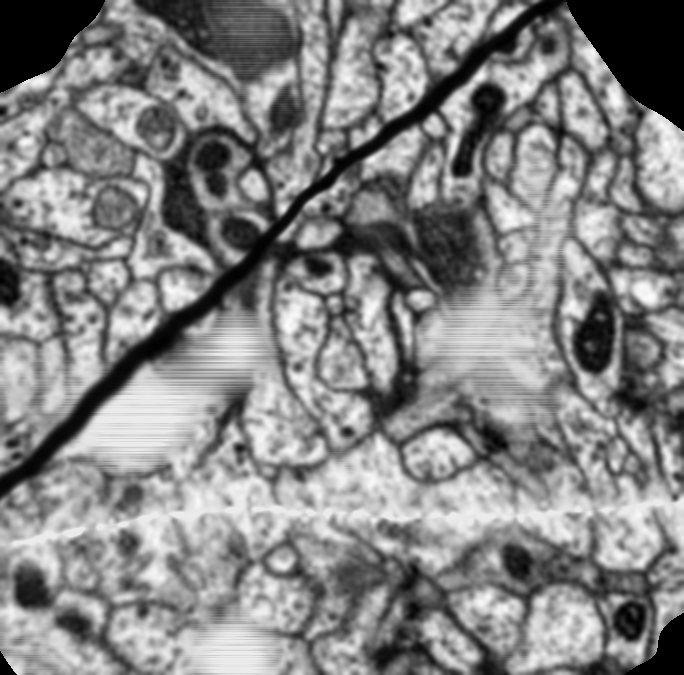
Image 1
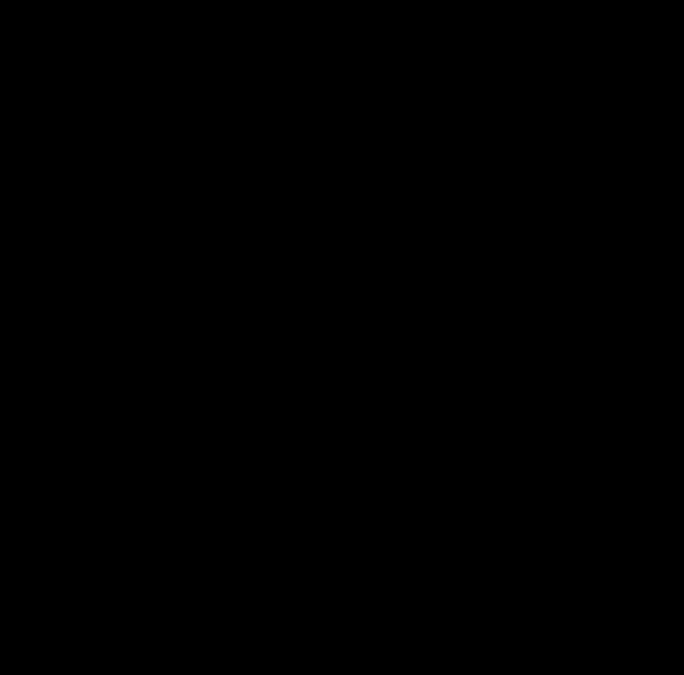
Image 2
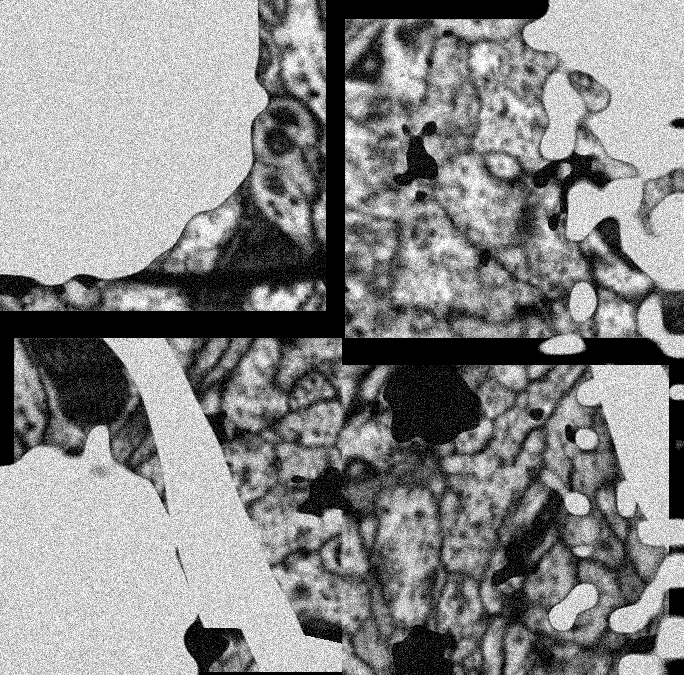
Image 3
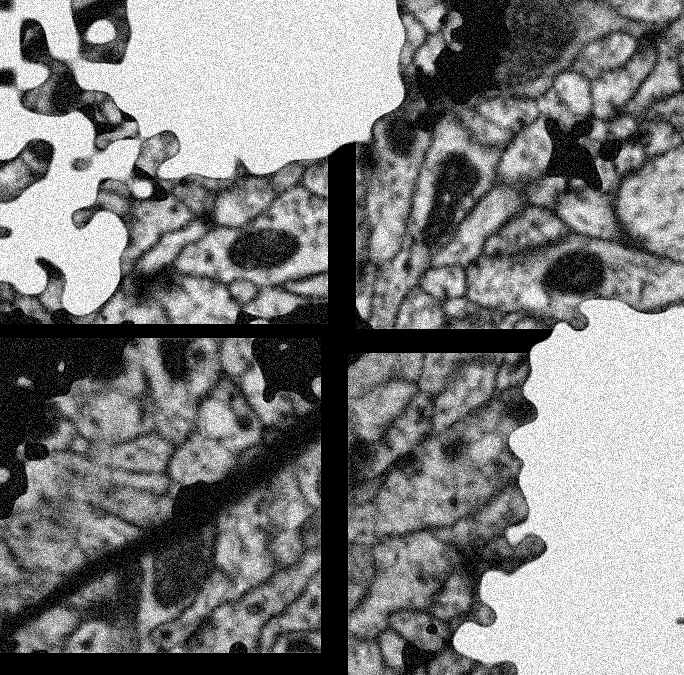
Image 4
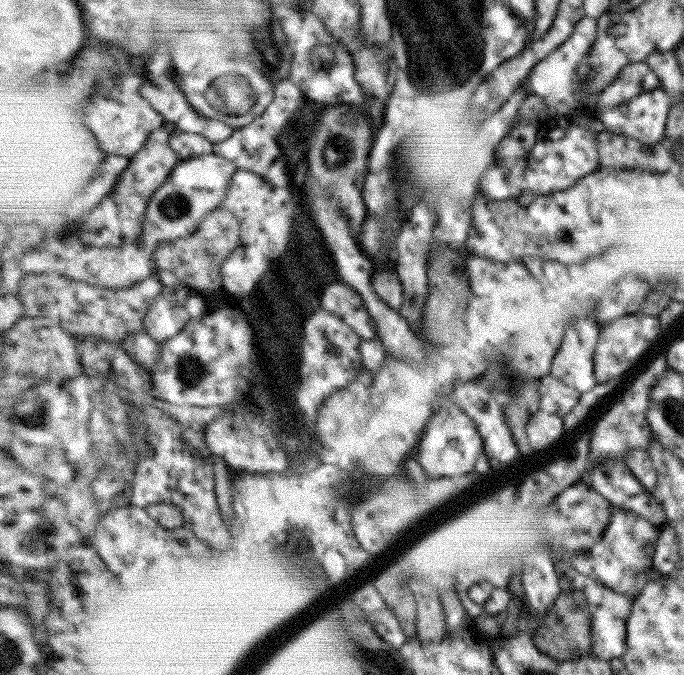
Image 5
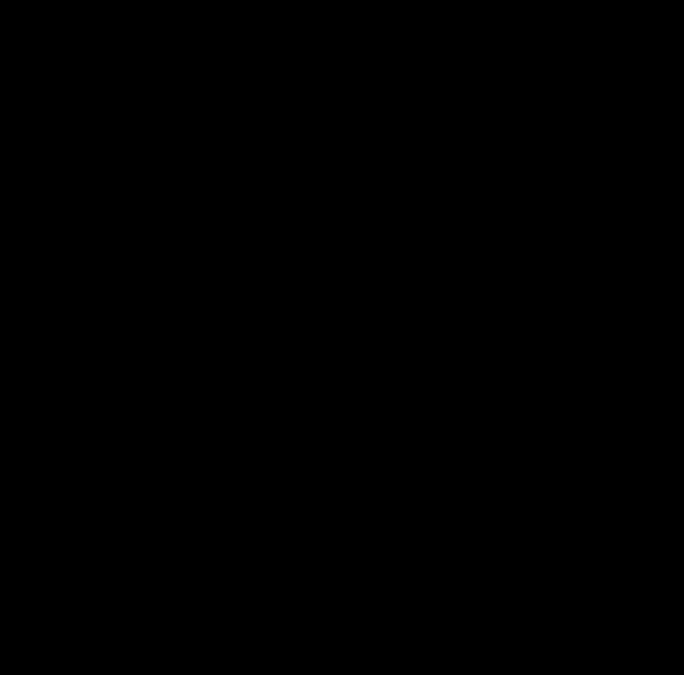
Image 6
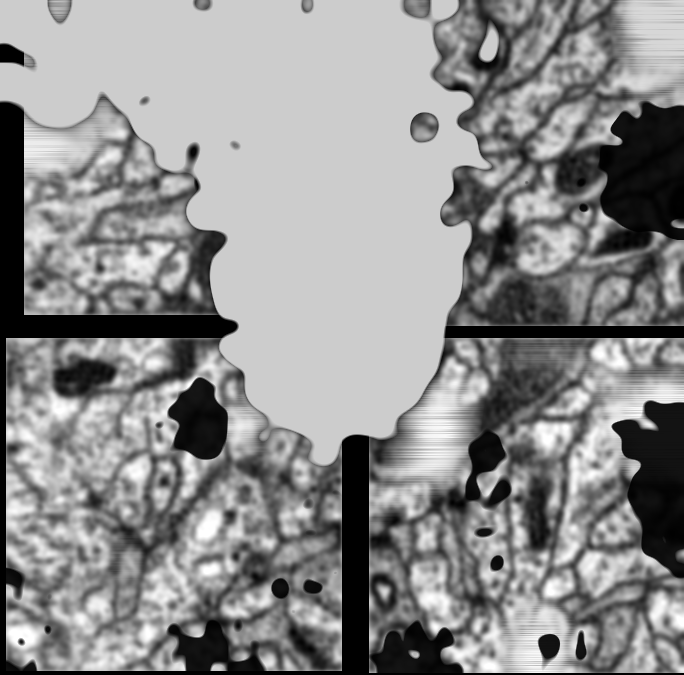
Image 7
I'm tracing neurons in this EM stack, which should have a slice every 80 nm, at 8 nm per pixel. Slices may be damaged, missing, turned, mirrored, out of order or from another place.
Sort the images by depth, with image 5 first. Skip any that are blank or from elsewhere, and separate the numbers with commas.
5, 3, 1, 7, 4

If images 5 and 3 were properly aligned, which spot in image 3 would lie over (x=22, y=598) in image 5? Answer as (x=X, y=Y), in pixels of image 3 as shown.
(x=367, y=251)

